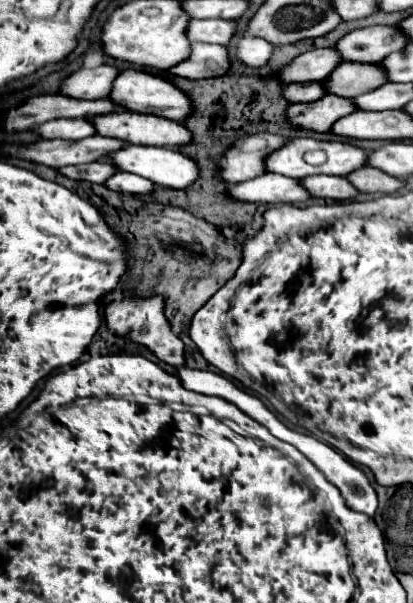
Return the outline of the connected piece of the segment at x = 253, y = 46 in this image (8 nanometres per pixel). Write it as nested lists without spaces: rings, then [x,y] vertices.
[[[245,36],[239,42],[239,58],[247,64],[247,66],[265,66],[271,56],[273,56],[275,46],[267,40],[261,40],[257,36]]]

